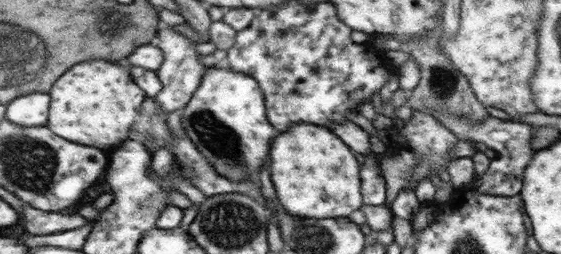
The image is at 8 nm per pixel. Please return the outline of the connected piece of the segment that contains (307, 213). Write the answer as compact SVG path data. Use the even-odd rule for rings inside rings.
M298 124L290 126L290 130L282 132L274 138L274 154L270 154L270 178L276 190L276 198L284 210L300 218L340 218L347 217L350 212L358 210L360 202L360 179L358 162L348 150L348 146L338 139L328 128L312 126L312 124Z

